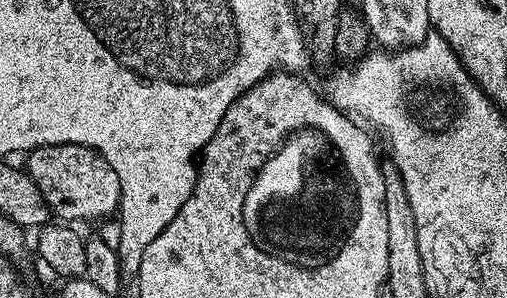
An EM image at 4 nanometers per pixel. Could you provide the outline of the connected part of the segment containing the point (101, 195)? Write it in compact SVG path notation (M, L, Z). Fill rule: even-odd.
M45 145L26 154L25 172L43 196L48 210L60 222L99 221L116 212L121 199L121 183L117 171L95 149L84 145Z

